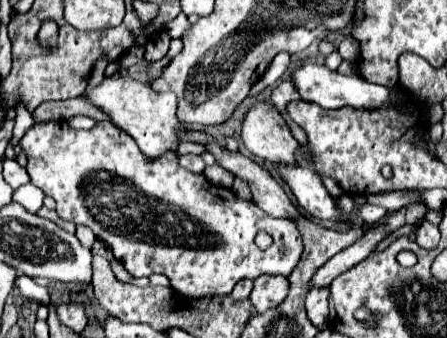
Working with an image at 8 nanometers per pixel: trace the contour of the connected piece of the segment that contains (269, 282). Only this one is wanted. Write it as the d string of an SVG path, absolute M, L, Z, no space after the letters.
M259 275L253 281L253 291L249 295L257 313L265 313L271 307L277 307L289 291L289 281L283 275Z

